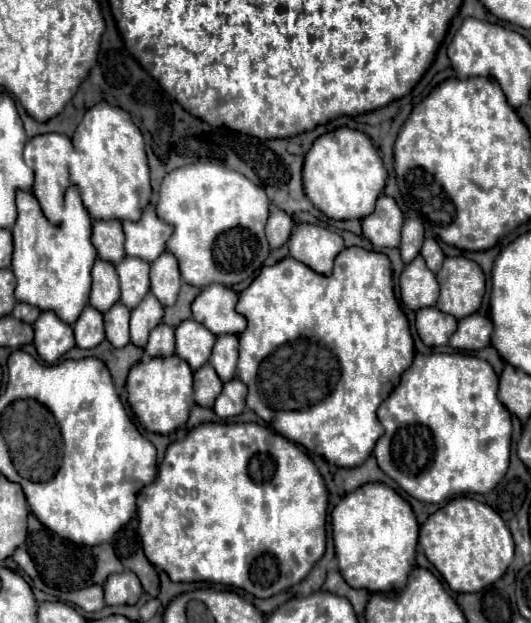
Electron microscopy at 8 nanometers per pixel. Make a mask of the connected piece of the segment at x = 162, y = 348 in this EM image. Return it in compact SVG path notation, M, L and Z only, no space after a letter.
M159 324L145 346L145 352L149 356L171 356L175 352L175 330L167 324Z

